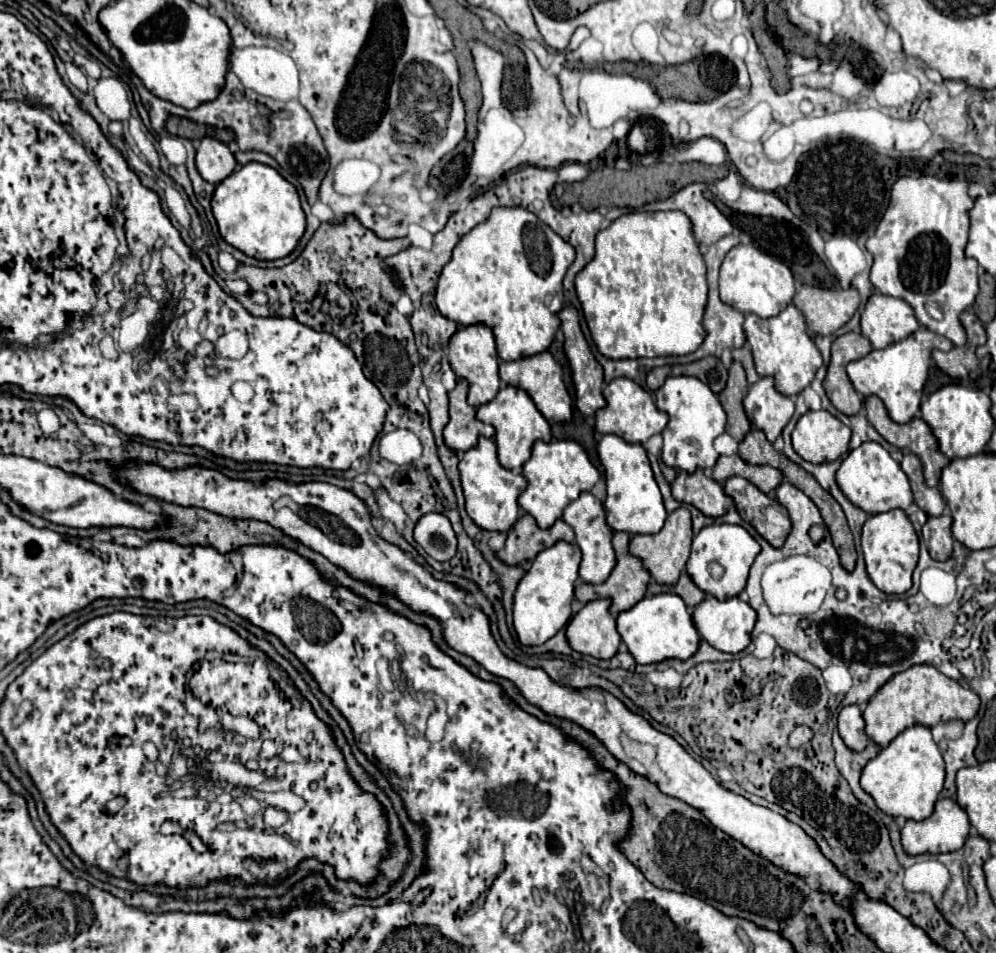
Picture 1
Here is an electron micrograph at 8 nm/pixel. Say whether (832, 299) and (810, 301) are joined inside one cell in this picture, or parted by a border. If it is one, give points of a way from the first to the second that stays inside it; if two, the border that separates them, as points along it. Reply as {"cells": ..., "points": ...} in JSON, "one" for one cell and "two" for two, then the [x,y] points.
{"cells":"one","points":[[821,297]]}

